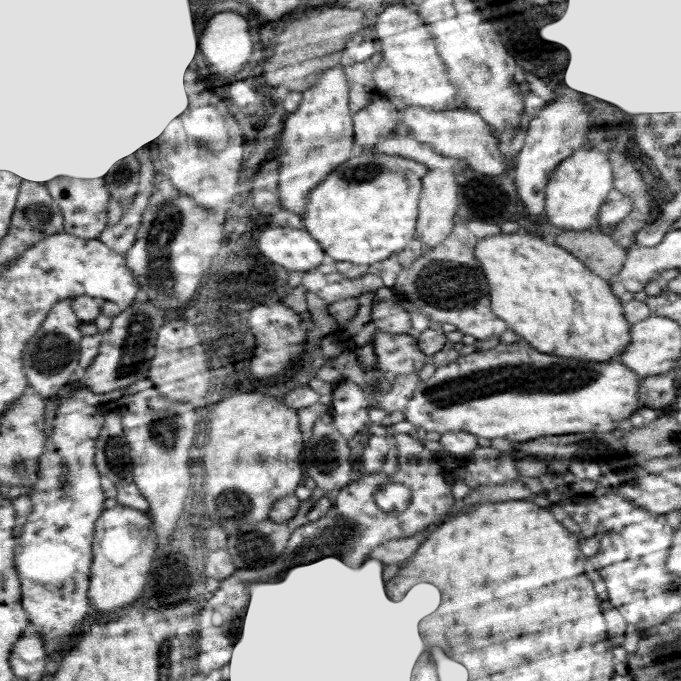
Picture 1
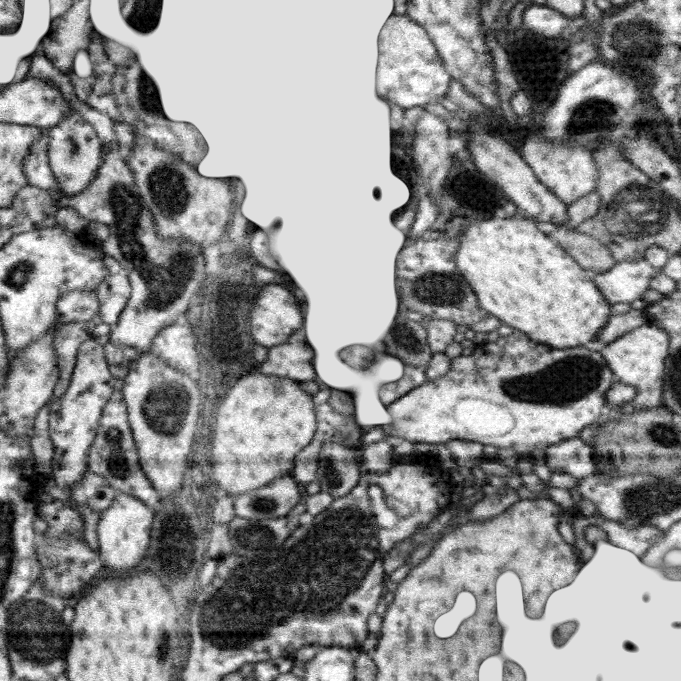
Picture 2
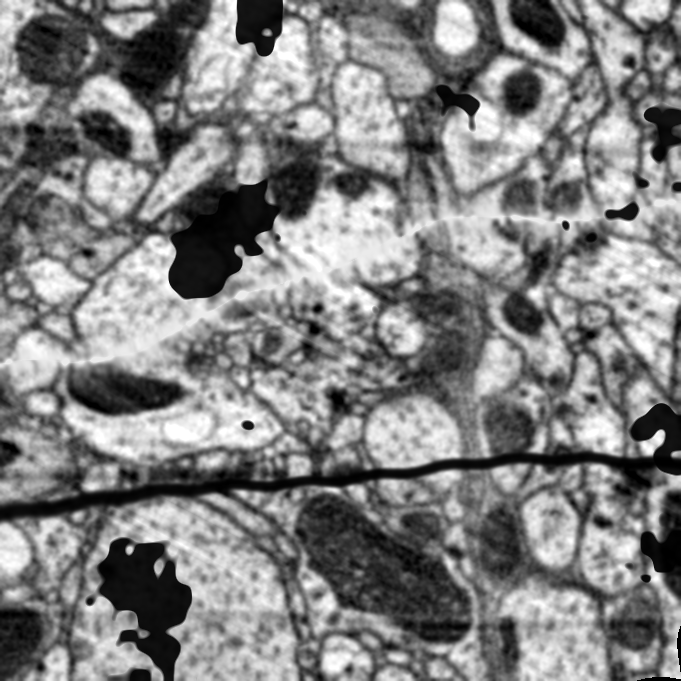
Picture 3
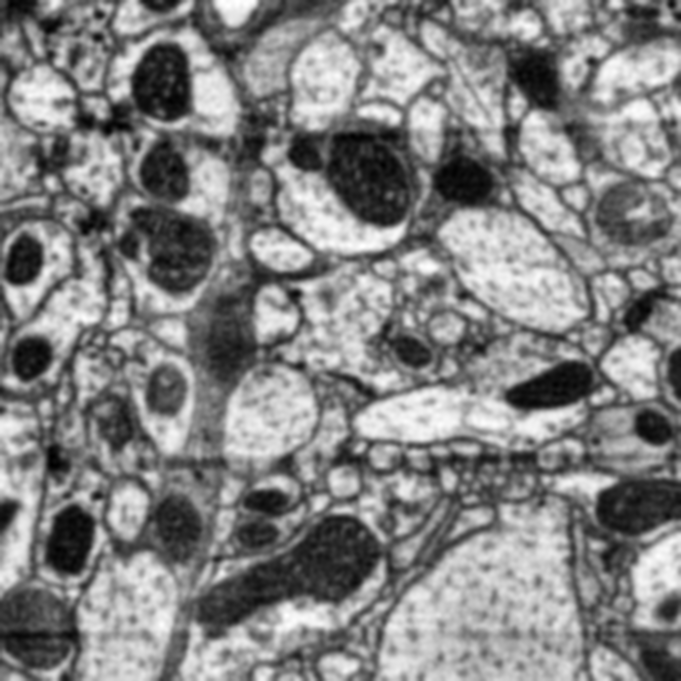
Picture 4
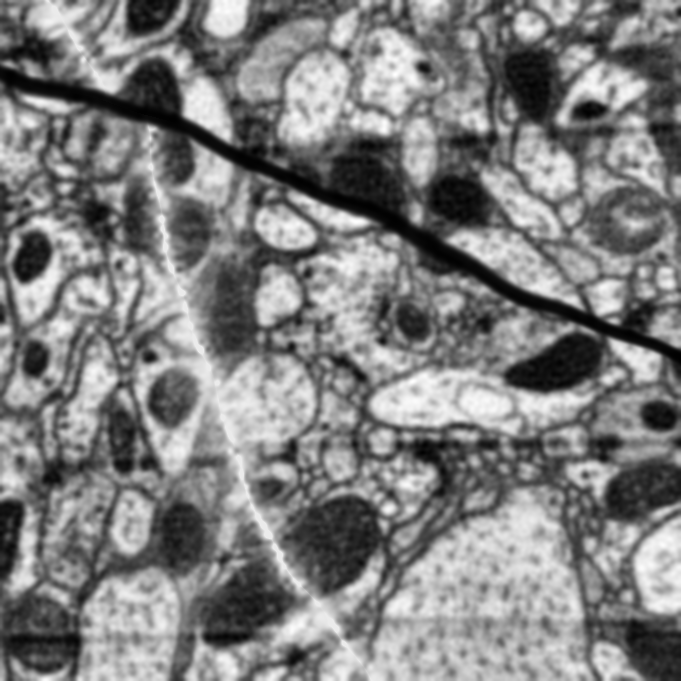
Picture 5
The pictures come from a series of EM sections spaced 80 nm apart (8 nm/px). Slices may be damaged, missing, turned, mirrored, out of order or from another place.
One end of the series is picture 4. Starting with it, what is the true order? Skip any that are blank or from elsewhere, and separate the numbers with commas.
4, 5, 2, 3, 1

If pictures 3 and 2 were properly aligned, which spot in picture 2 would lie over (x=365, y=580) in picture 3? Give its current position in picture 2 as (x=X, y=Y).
(x=308, y=593)

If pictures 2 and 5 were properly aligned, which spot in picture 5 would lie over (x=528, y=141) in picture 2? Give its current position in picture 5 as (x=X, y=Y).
(x=519, y=149)

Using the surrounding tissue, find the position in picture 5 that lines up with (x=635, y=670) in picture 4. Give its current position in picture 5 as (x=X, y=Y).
(x=633, y=660)

